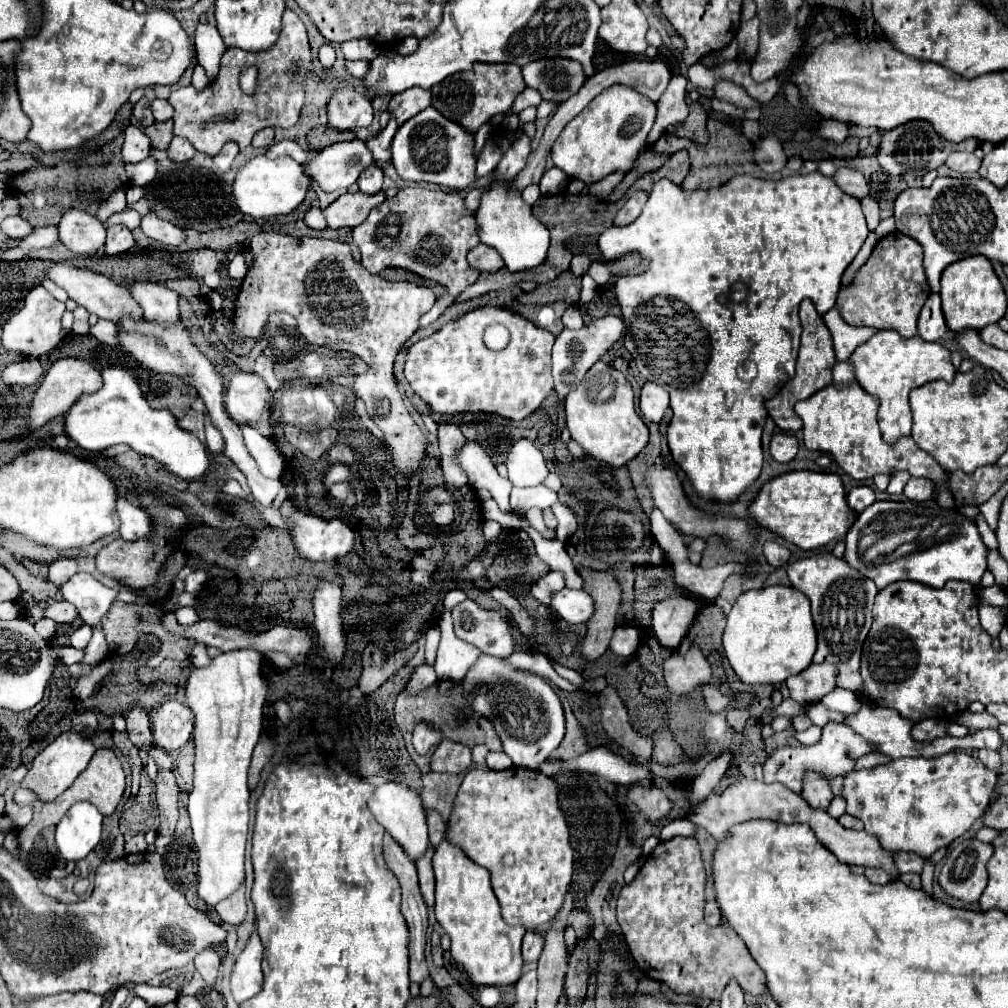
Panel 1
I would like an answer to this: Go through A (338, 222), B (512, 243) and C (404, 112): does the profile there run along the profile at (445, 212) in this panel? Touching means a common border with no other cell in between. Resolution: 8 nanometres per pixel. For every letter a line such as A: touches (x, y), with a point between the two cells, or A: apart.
A: touches (368, 214)
B: touches (476, 227)
C: apart

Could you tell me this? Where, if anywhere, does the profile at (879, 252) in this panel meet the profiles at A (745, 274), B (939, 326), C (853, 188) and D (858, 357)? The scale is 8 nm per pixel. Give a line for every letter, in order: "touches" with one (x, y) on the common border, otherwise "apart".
A: touches (838, 295)
B: touches (920, 313)
C: apart
D: touches (898, 333)

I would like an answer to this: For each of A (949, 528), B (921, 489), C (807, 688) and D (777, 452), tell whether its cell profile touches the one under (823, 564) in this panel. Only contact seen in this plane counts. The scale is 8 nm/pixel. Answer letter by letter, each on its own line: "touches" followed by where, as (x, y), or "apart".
A: touches (861, 573)
B: apart
C: touches (831, 665)
D: apart

